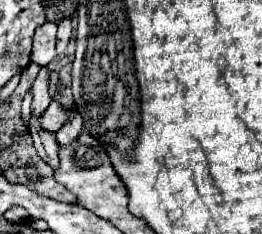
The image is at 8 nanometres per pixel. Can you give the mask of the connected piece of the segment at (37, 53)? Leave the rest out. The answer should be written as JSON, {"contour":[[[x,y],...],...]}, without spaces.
{"contour":[[[46,21],[40,25],[34,33],[34,45],[32,45],[32,63],[36,65],[48,65],[56,57],[56,23]]]}

